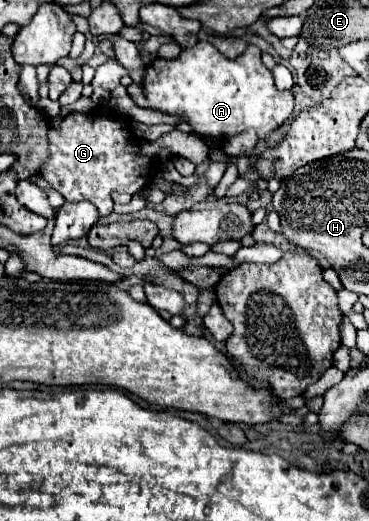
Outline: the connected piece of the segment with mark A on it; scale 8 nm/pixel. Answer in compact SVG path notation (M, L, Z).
M200 41L196 47L184 49L176 59L170 59L170 61L154 59L146 67L142 89L144 89L144 97L150 107L160 109L166 115L182 117L192 127L192 133L202 137L210 145L226 143L230 137L234 137L246 129L254 129L258 135L258 141L266 141L266 137L272 131L276 131L290 117L292 107L294 107L292 91L280 93L276 89L274 75L260 61L260 49L256 45L248 45L240 57L230 61L212 43Z

